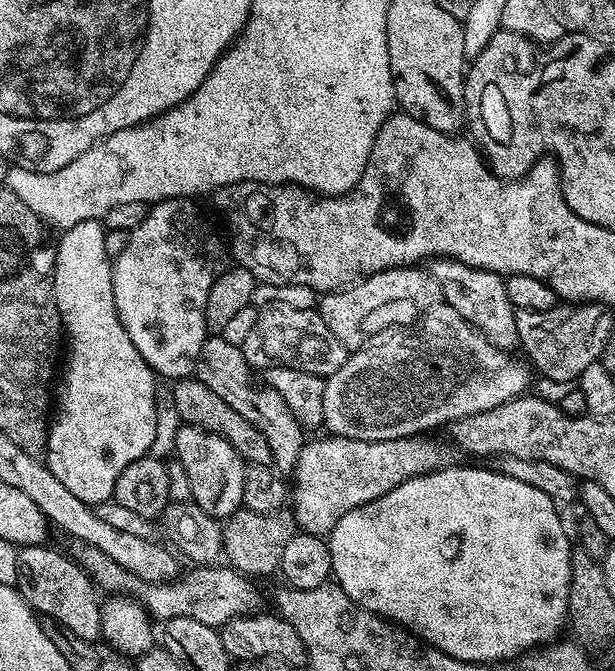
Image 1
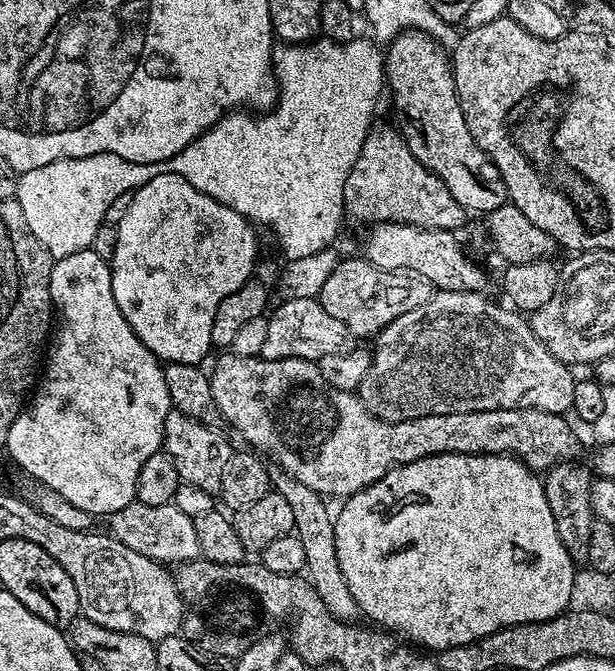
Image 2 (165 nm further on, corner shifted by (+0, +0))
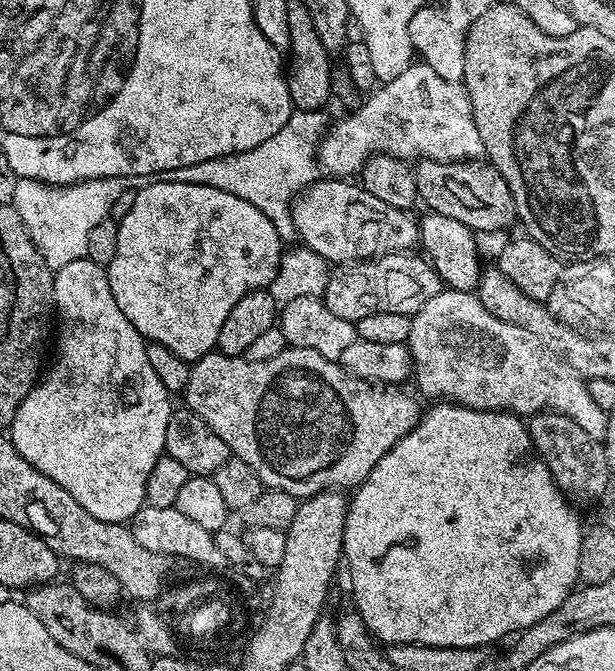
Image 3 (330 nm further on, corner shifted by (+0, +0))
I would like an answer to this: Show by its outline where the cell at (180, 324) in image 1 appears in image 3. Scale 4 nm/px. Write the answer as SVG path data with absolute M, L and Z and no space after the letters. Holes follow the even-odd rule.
M156 178L145 188L135 189L135 194L134 206L130 206L126 218L118 221L117 250L113 260L106 267L114 302L118 302L118 310L122 310L126 318L130 318L134 330L138 330L138 334L144 337L145 341L166 346L166 350L174 350L174 354L178 354L178 358L183 360L189 362L201 360L207 352L216 348L218 334L222 331L230 310L234 310L234 302L238 302L238 298L242 298L248 292L259 288L267 289L271 285L282 255L280 235L278 230L274 230L274 222L270 222L270 218L266 218L266 214L262 214L258 206L250 206L250 202L237 198L235 194L226 194L226 190L214 190L214 186L198 186L190 182L162 182Z

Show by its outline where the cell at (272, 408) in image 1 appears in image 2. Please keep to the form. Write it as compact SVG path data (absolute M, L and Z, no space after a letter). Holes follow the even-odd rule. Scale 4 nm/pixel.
M283 470L271 473L271 487L290 502L290 510L294 510L296 523L294 535L302 542L306 550L306 579L318 590L322 602L326 602L326 610L339 620L355 621L361 615L358 602L354 602L354 594L350 594L350 586L342 575L342 566L338 566L338 546L334 546L334 520L328 516L325 497L319 496L310 486L302 486L291 474Z

